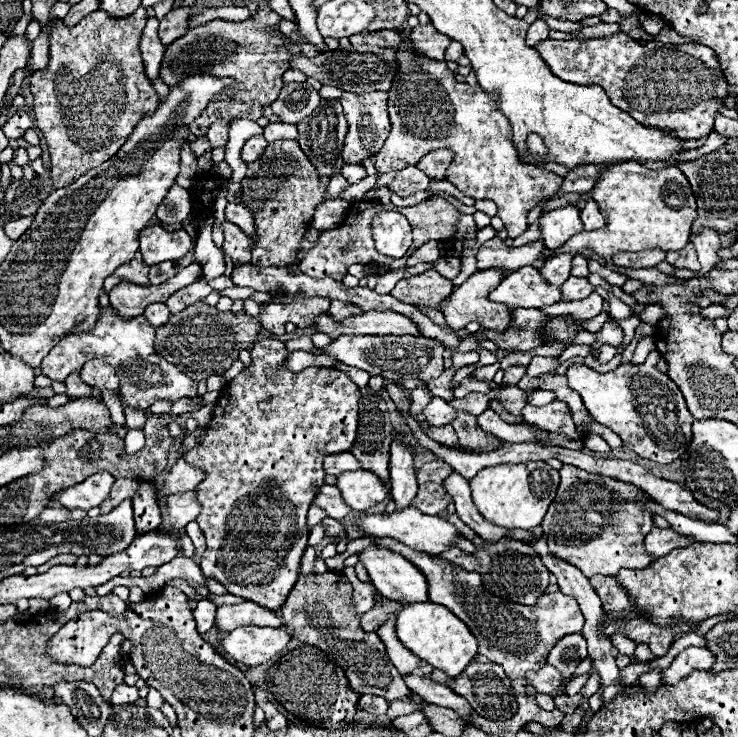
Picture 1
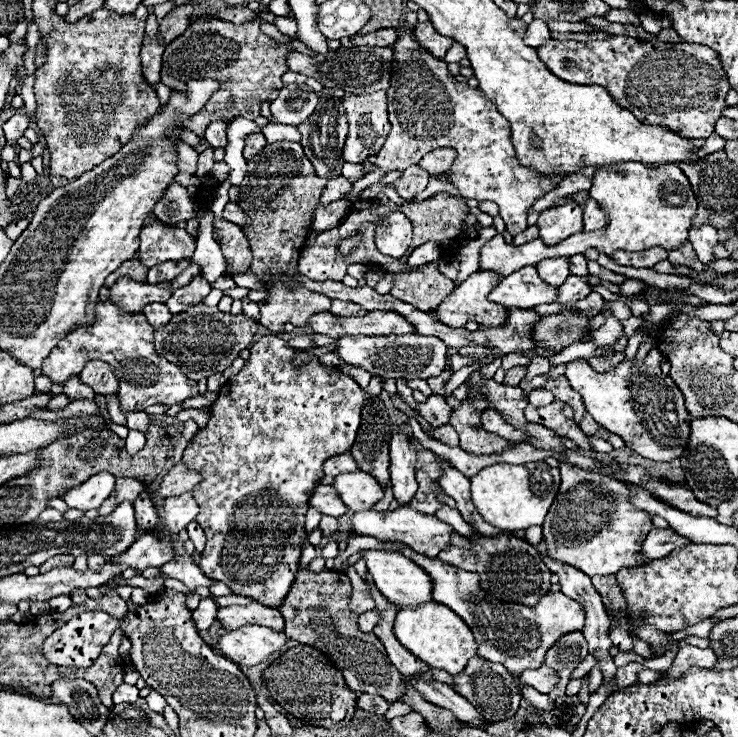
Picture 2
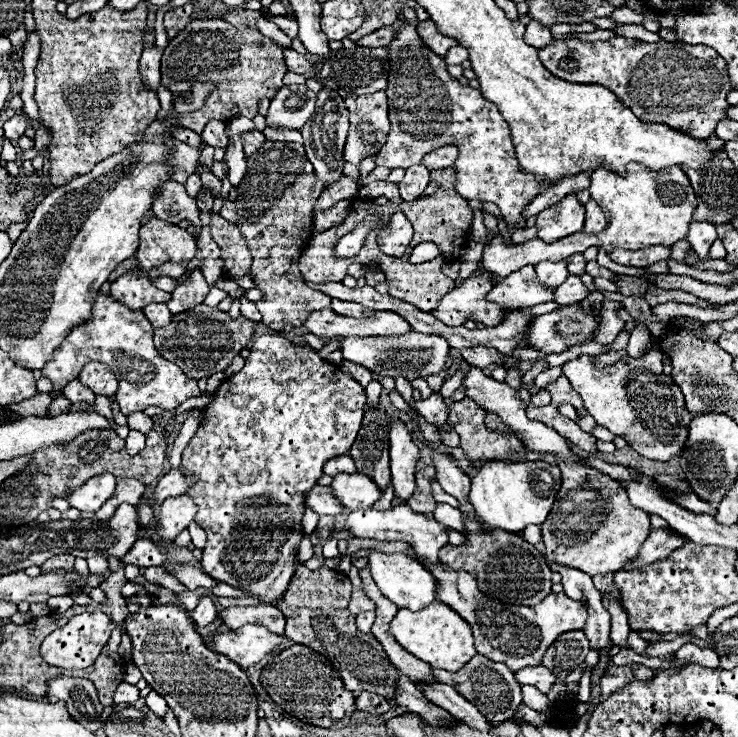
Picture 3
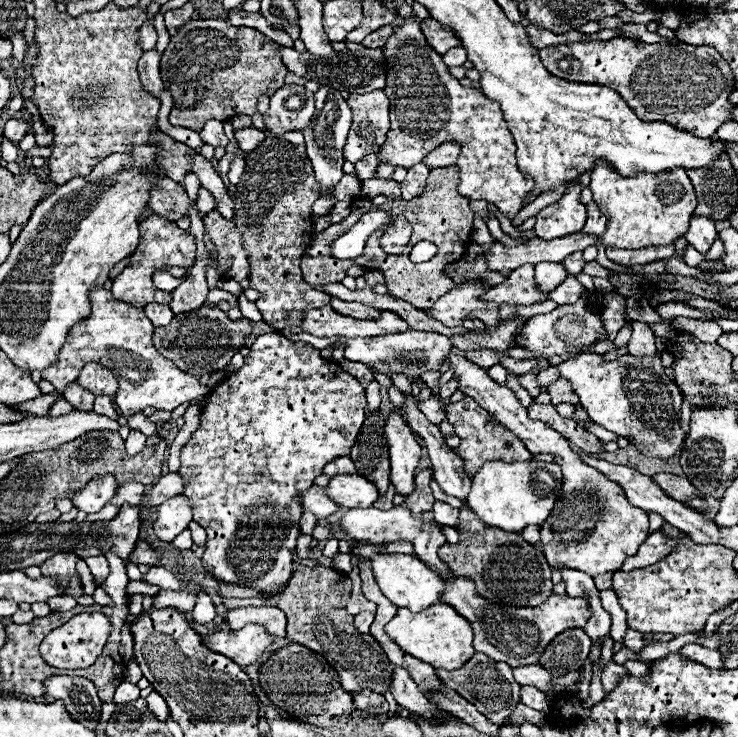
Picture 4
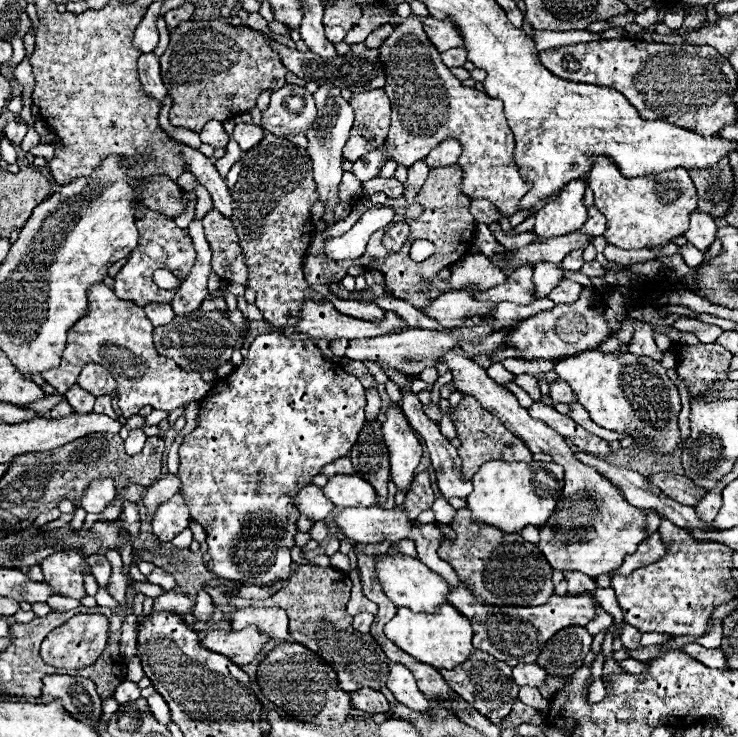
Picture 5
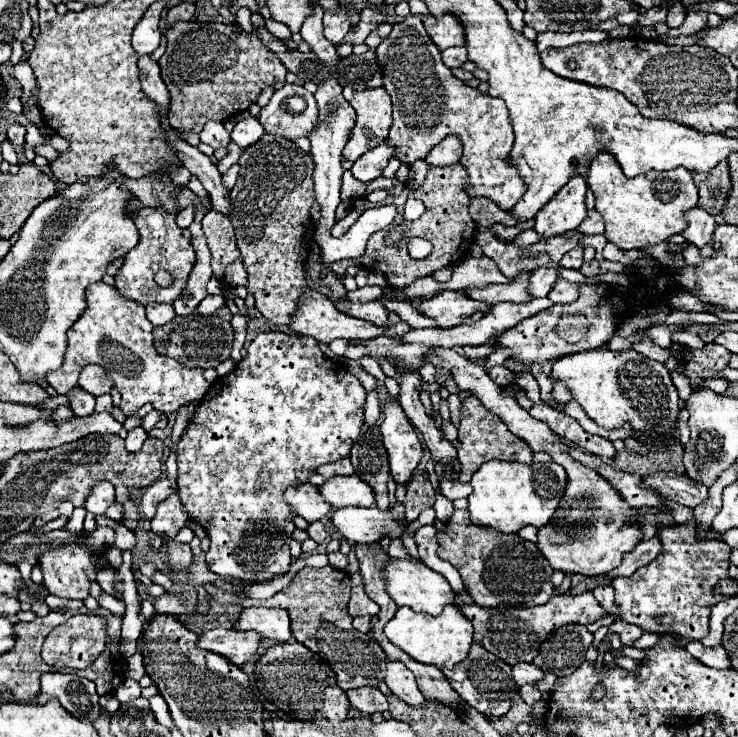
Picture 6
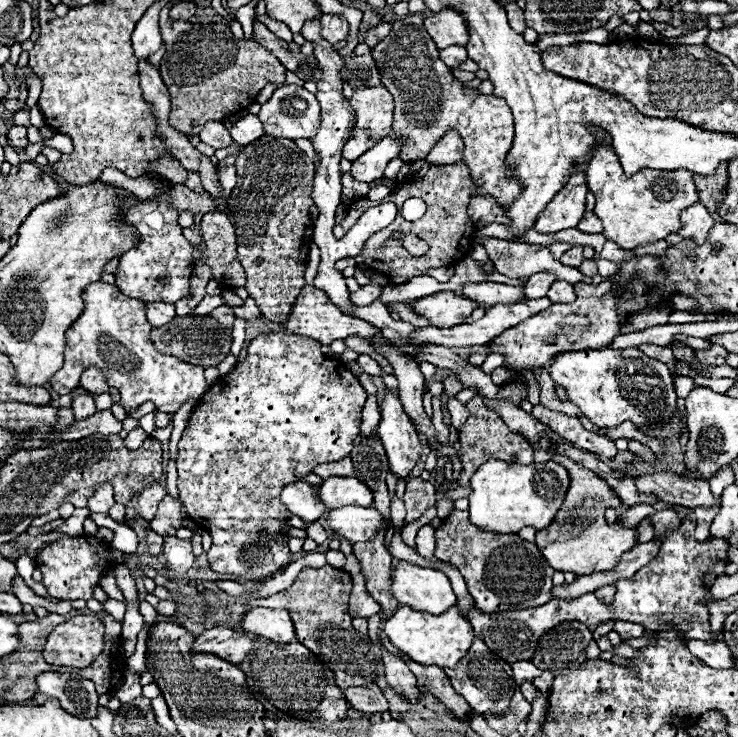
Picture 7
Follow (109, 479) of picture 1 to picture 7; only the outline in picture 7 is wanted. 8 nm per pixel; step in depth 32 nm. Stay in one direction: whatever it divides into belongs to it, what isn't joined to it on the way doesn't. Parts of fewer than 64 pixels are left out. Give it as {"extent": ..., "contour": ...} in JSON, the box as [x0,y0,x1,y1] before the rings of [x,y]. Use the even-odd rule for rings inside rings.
{"extent":[88,483,115,514],"contour":[[[105,483],[94,490],[92,498],[88,500],[88,510],[96,514],[104,514],[115,503],[114,489],[111,484]]]}

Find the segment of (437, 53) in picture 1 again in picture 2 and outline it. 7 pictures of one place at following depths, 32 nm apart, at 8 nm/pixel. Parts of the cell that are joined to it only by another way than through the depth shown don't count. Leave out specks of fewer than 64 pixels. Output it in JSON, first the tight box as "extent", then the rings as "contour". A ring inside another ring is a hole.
{"extent":[414,22,454,60],"contour":[[[432,22],[418,24],[418,26],[414,28],[414,38],[416,38],[416,42],[420,44],[420,48],[424,48],[428,54],[432,54],[432,56],[438,58],[438,60],[444,58],[446,50],[448,50],[448,48],[452,46],[452,42],[454,42],[452,38],[438,34],[438,32],[434,30]]]}

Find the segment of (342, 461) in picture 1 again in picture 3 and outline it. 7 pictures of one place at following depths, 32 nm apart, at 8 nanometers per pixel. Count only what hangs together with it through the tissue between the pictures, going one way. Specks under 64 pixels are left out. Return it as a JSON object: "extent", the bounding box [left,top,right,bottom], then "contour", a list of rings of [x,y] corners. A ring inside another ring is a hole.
{"extent":[324,454,356,476],"contour":[[[348,454],[336,456],[336,458],[332,458],[332,460],[328,460],[324,464],[324,474],[328,474],[328,476],[336,476],[336,474],[342,474],[342,472],[346,472],[346,474],[354,474],[356,472],[354,460]]]}

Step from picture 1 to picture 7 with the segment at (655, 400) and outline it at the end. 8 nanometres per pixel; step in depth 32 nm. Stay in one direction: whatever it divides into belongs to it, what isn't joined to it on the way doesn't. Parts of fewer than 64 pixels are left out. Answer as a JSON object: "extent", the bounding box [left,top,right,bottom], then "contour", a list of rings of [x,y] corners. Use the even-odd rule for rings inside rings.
{"extent":[550,348,678,428],"contour":[[[636,348],[564,352],[552,360],[550,376],[568,390],[570,402],[580,406],[582,414],[600,428],[616,428],[624,420],[634,422],[638,428],[654,428],[656,424],[670,422],[678,414],[678,396],[670,370],[666,364],[644,356]]]}

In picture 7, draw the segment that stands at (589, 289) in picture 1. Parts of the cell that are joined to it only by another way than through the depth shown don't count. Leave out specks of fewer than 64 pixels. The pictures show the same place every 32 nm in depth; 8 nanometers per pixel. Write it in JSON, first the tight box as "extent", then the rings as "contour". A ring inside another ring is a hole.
{"extent":[548,280,576,304],"contour":[[[556,280],[556,282],[552,284],[552,288],[548,290],[548,298],[550,298],[552,302],[562,302],[562,304],[574,302],[574,300],[576,300],[574,284],[564,282],[564,280]]]}

